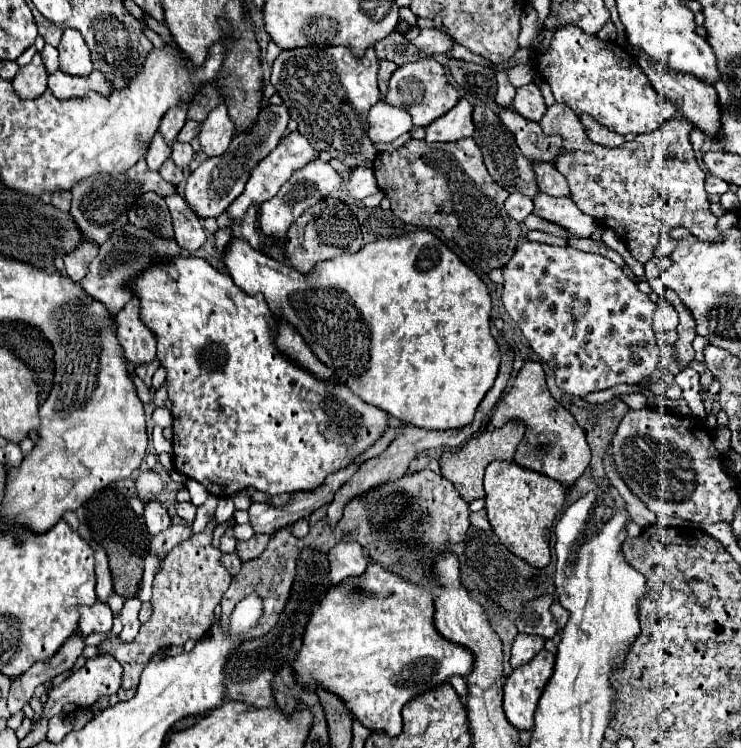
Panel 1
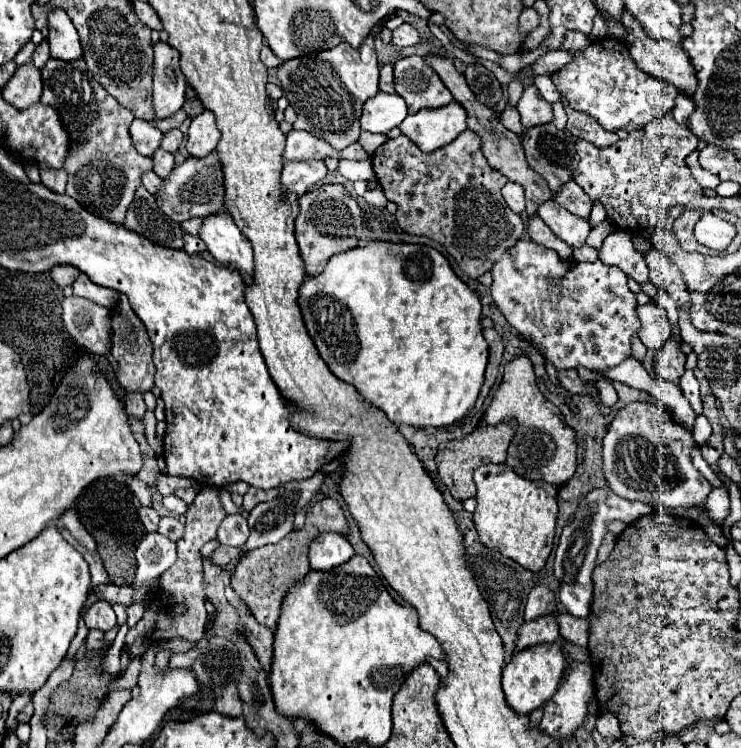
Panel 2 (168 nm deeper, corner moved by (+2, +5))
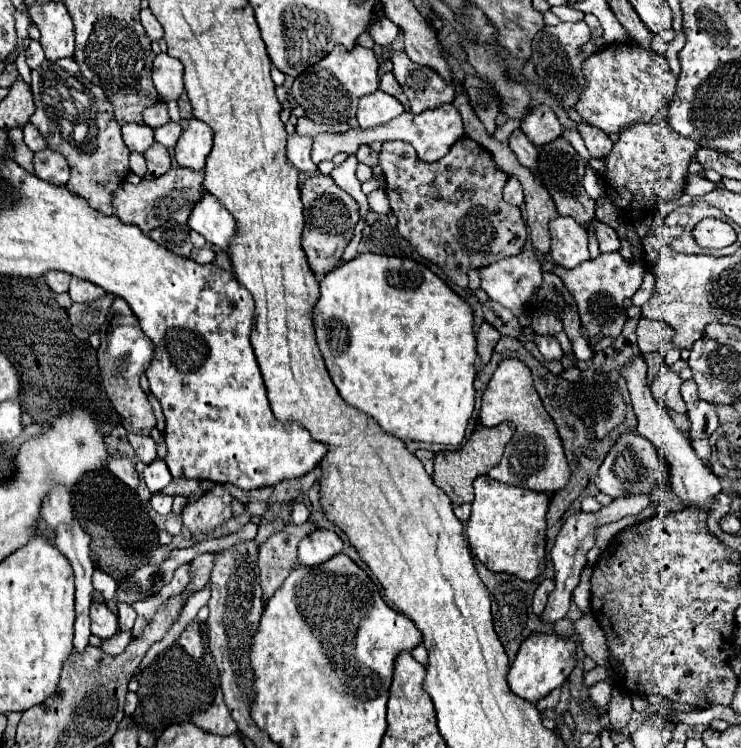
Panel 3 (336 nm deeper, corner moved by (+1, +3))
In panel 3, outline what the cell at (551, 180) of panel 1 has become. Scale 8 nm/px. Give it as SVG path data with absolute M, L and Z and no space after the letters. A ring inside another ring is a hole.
M592 218L588 228L594 232L594 236L596 236L598 244L600 244L600 252L620 250L620 238L608 224L602 224L598 218Z

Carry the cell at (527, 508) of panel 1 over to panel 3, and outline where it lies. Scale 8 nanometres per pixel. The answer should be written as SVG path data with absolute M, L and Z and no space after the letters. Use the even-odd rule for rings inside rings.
M480 474L474 480L474 494L472 516L466 528L472 554L476 554L480 562L496 572L510 572L528 582L540 576L546 568L542 562L546 558L548 496L544 492L502 484L492 480L488 474Z

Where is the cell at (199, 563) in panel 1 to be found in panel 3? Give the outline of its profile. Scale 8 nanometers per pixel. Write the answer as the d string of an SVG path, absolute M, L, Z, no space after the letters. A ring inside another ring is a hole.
M216 484L208 494L190 502L182 510L182 522L190 534L212 534L218 526L232 518L230 492Z

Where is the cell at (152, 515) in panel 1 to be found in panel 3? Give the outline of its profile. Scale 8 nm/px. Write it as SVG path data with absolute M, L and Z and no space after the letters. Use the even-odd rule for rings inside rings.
M112 456L108 462L110 462L110 466L108 466L110 472L114 476L118 476L128 488L136 490L140 486L140 474L136 472L134 464L128 458L124 458L124 456Z

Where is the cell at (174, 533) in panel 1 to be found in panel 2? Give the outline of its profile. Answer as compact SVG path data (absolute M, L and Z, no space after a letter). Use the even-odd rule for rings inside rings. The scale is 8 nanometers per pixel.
M165 516L165 518L161 518L161 522L159 522L159 532L161 532L163 536L167 536L169 540L177 542L177 540L183 536L183 524L181 524L181 520L177 520L177 518L173 518L173 516Z

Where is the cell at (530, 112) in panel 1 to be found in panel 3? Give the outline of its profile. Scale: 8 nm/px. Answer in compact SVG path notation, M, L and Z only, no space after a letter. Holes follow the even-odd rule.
M546 104L530 108L530 112L524 116L520 128L536 146L548 144L550 140L558 138L562 132L562 126L560 126L554 110Z

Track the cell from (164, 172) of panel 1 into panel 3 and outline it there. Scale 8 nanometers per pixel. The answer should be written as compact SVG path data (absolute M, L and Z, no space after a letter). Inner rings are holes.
M154 144L146 150L144 154L146 162L148 162L148 172L146 178L158 178L164 172L170 170L170 154L166 148L162 148L162 144Z

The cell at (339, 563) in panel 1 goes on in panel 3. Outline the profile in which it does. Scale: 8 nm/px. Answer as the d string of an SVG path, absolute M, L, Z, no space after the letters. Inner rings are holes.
M314 530L312 536L306 536L298 546L298 562L302 566L318 566L342 552L342 540L336 532Z

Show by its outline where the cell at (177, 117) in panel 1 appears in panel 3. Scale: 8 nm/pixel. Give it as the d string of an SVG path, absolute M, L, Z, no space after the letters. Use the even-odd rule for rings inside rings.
M160 52L154 58L154 66L152 66L152 82L158 90L158 96L162 102L170 102L170 100L178 100L180 94L184 92L184 82L182 82L182 62L178 62L176 58Z

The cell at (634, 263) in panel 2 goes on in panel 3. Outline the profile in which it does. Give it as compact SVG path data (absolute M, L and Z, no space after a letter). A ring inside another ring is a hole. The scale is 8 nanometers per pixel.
M610 252L610 254L600 254L596 260L586 260L572 270L554 268L554 272L560 276L564 286L574 296L578 304L580 320L586 324L586 330L590 332L590 336L596 336L596 334L618 336L626 322L622 302L634 296L634 292L640 288L642 278L646 274L646 266L642 262L622 258L620 252Z

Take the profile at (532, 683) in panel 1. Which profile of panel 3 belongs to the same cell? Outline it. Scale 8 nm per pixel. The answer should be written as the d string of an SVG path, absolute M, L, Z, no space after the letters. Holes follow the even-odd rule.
M532 634L522 642L516 660L510 666L508 686L516 696L536 704L538 700L548 696L554 688L560 688L568 680L574 666L576 666L576 646L572 640L560 638L556 634Z

